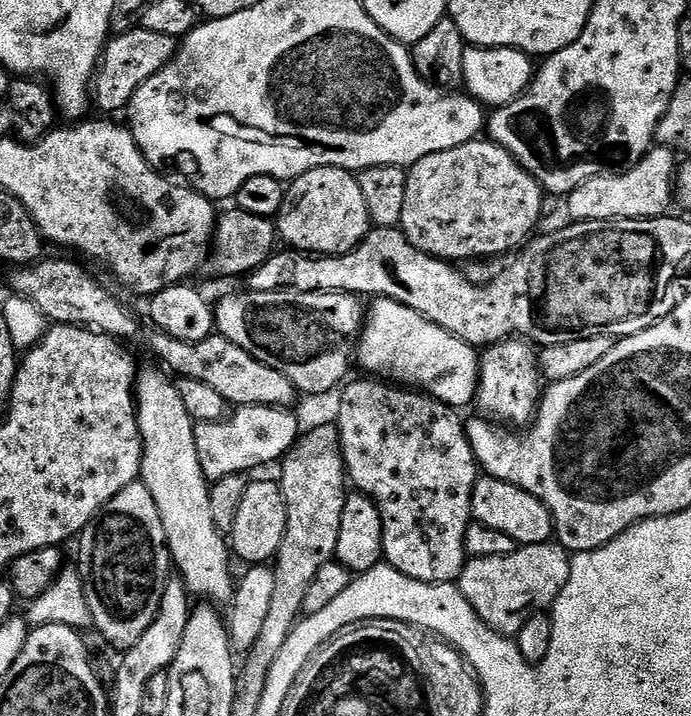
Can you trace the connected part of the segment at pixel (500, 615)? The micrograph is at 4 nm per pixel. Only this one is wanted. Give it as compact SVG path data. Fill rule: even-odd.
M555 542L526 544L498 558L469 559L460 575L458 587L486 626L506 637L515 638L522 626L526 626L529 616L551 609L564 596L571 565L570 553Z

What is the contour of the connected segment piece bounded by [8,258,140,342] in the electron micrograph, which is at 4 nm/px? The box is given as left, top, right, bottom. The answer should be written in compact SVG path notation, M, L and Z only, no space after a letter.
M41 259L31 266L20 266L9 278L11 291L24 296L53 325L73 324L76 328L90 328L94 332L103 332L105 336L114 336L121 342L129 342L140 332L136 316L111 292L103 288L86 269L72 260Z

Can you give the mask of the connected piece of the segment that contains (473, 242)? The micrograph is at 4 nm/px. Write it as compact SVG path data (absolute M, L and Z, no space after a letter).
M477 138L454 150L430 154L407 169L406 199L399 229L418 250L439 260L472 262L519 249L536 232L536 223L546 195L540 184L502 146Z

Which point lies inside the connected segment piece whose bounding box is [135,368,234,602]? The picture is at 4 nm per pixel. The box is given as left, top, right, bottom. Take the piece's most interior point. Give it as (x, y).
(170, 469)

